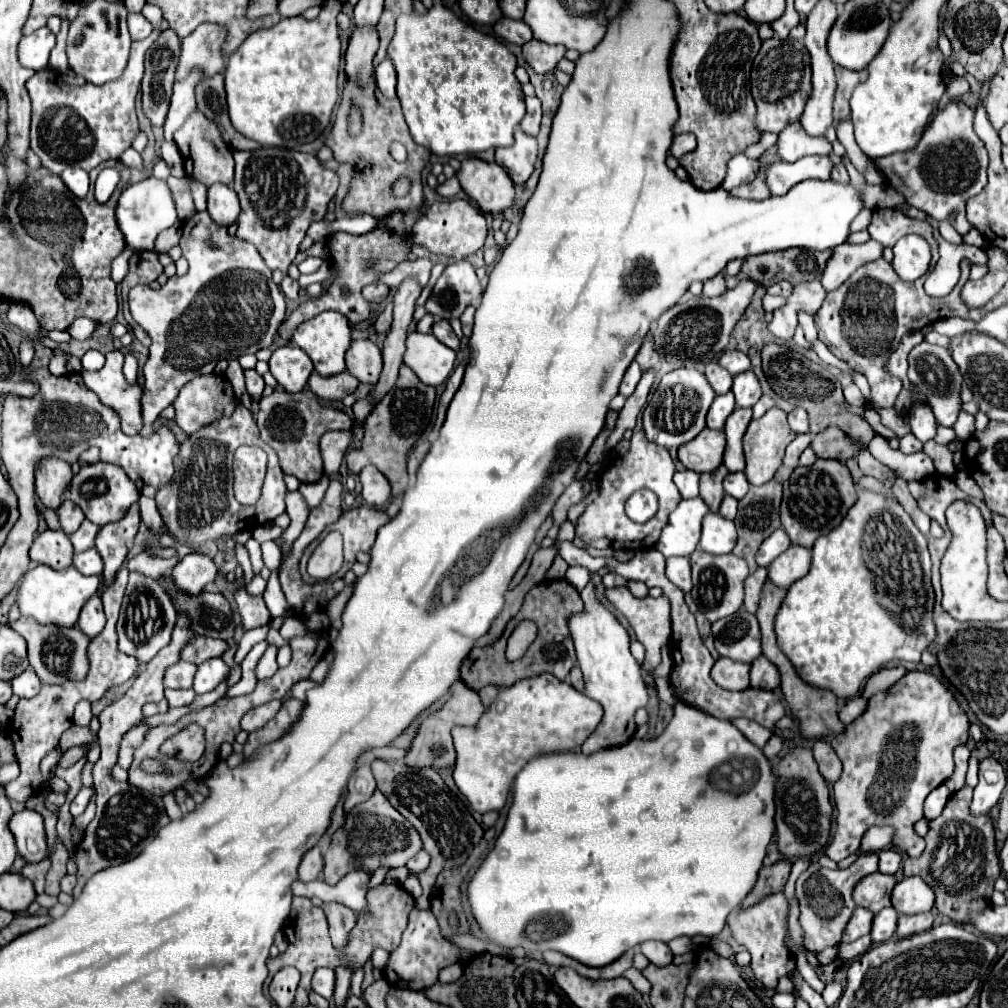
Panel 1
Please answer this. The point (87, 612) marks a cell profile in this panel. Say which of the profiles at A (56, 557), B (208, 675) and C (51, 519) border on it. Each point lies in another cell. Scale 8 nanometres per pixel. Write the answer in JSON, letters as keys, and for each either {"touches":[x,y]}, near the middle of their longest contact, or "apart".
{"A":"apart","B":"apart","C":"apart"}

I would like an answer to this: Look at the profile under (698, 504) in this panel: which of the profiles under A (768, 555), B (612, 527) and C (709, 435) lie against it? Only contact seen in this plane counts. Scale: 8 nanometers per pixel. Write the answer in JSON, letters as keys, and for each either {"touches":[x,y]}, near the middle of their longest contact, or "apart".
{"A":"apart","B":{"touches":[666,522]},"C":"apart"}

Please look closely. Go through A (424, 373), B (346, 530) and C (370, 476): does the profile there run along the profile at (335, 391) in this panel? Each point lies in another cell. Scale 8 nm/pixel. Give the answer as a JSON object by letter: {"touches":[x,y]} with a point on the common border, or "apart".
{"A":"apart","B":"apart","C":"apart"}

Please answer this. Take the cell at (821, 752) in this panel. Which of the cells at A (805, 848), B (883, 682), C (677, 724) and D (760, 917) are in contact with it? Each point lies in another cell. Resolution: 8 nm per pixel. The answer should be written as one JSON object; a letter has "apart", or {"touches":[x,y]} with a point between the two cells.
{"A":{"touches":[818,768]},"B":"apart","C":"apart","D":"apart"}

